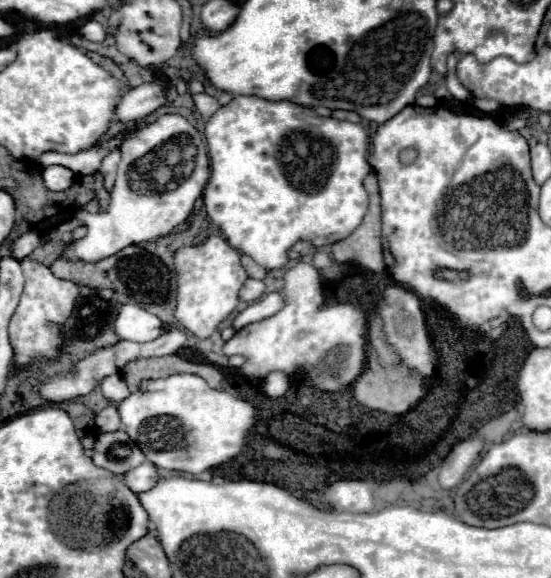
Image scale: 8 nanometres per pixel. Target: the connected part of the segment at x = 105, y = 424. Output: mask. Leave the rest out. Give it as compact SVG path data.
M108 406L104 408L98 416L96 416L96 426L100 432L114 432L120 428L120 416L116 406Z

